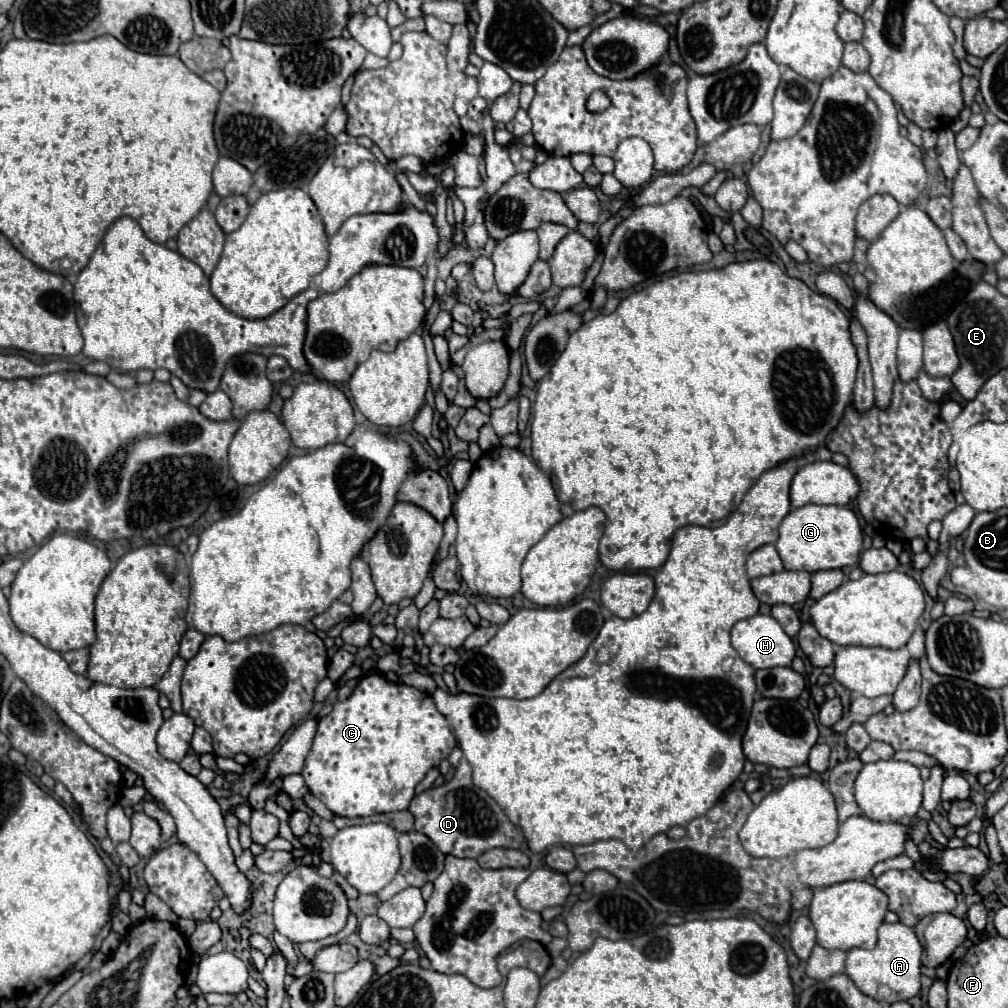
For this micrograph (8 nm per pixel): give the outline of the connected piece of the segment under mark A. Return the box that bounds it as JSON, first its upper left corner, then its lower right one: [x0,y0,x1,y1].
[845,922,923,1004]

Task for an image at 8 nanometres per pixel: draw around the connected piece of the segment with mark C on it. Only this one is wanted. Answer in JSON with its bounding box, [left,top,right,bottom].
[301,670,455,818]

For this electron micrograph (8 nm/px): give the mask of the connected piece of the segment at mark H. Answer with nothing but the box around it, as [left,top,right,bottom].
[731,614,795,668]

